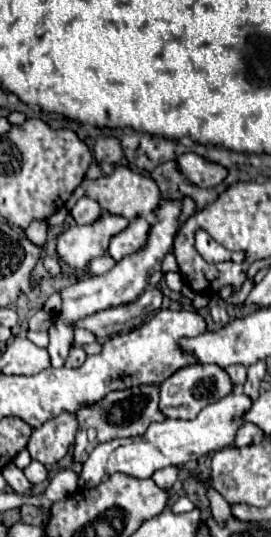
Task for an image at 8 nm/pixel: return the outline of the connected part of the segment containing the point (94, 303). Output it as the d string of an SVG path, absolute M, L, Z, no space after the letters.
M164 199L156 209L156 223L152 225L152 229L148 233L148 241L140 251L120 259L104 275L90 277L86 281L78 281L74 285L62 289L62 309L60 309L56 321L52 323L50 331L48 331L50 333L48 353L52 357L52 367L64 367L64 363L66 363L66 357L68 357L68 351L72 345L72 337L74 337L74 329L70 327L72 321L82 319L86 315L92 315L96 311L108 309L108 307L116 307L120 303L130 303L132 299L136 299L144 291L150 275L160 271L164 255L174 251L174 237L176 237L176 231L180 227L180 221L178 221L180 213L182 213L182 203L178 199Z

